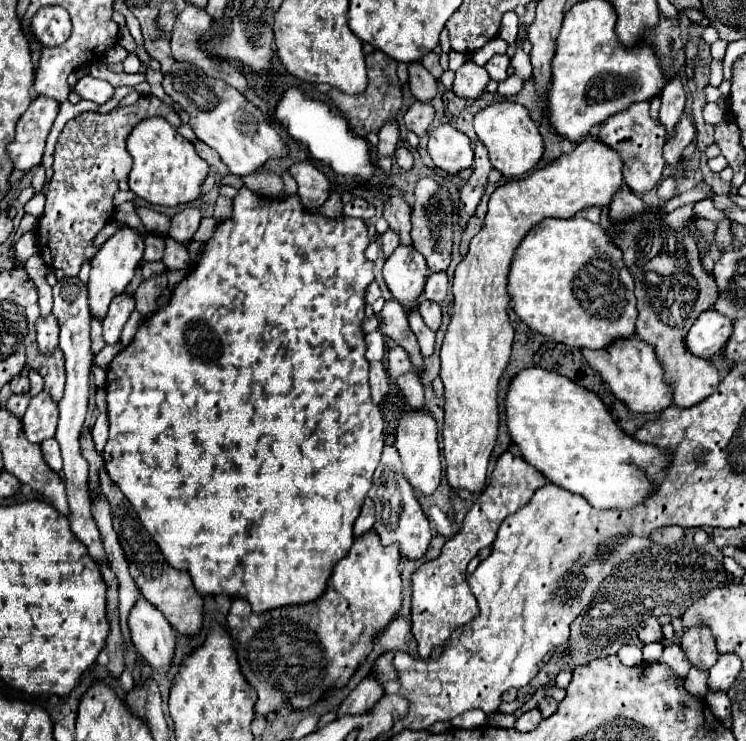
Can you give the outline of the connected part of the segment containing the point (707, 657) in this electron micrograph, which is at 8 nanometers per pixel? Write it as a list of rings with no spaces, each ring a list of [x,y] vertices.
[[[706,626],[686,628],[680,646],[690,658],[690,662],[702,670],[708,670],[720,656],[716,650],[716,638]]]

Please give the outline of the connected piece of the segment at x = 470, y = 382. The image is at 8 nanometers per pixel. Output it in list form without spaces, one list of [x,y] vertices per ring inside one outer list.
[[[588,134],[584,140],[570,154],[562,154],[548,166],[534,170],[530,176],[506,182],[504,186],[496,188],[488,202],[488,212],[484,218],[484,228],[472,238],[470,252],[466,258],[456,266],[454,280],[452,280],[452,294],[454,294],[454,312],[444,336],[444,344],[440,350],[440,378],[444,382],[444,458],[446,458],[446,480],[454,490],[468,490],[472,494],[482,494],[486,488],[486,472],[492,448],[496,444],[498,434],[498,380],[508,364],[514,330],[508,320],[508,290],[506,290],[506,276],[514,256],[516,246],[524,238],[524,234],[540,220],[552,218],[572,218],[576,212],[590,208],[590,206],[608,206],[616,196],[616,190],[624,184],[624,162],[616,150],[604,146],[598,136]]]

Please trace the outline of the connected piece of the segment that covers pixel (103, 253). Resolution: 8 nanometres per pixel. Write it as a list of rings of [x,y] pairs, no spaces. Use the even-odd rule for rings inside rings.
[[[122,226],[116,230],[114,236],[110,236],[102,248],[98,250],[96,258],[92,258],[92,272],[90,272],[90,280],[88,280],[88,298],[90,298],[90,312],[96,318],[104,318],[108,312],[108,306],[112,302],[112,298],[116,294],[122,294],[128,286],[128,282],[134,276],[136,266],[140,264],[144,254],[144,236],[130,226]]]

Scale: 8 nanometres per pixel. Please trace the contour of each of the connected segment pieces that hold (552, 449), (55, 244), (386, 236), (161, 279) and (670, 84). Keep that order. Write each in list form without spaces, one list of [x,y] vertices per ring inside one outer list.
[[[544,368],[520,370],[520,374],[516,374],[506,388],[504,408],[510,438],[522,450],[522,458],[542,472],[550,482],[584,496],[594,508],[600,510],[624,510],[642,502],[654,490],[648,478],[658,478],[670,462],[670,456],[656,450],[656,446],[636,442],[632,436],[626,436],[594,392]]]
[[[152,94],[140,96],[140,100],[136,104],[132,104],[132,106],[114,108],[112,112],[106,112],[106,114],[82,112],[76,118],[68,120],[68,124],[64,126],[64,130],[62,130],[58,142],[56,142],[54,162],[52,162],[54,176],[50,180],[50,192],[46,194],[44,214],[38,218],[38,242],[40,242],[40,248],[42,248],[40,256],[42,256],[46,266],[58,268],[68,278],[72,278],[72,276],[78,276],[82,262],[90,260],[96,254],[96,250],[92,248],[92,238],[112,218],[112,214],[114,214],[112,196],[118,192],[118,182],[126,180],[128,174],[130,174],[130,168],[132,168],[132,158],[126,152],[126,136],[130,134],[130,130],[140,120],[150,118],[150,116],[162,116],[162,118],[166,118],[174,126],[182,124],[180,116],[170,106],[166,106],[162,100],[158,100]]]
[[[386,230],[382,234],[382,252],[386,258],[396,250],[398,244],[400,244],[400,234],[396,230]]]
[[[166,272],[156,276],[156,278],[150,278],[150,280],[144,280],[140,284],[140,288],[136,290],[134,298],[136,298],[136,310],[140,314],[152,314],[156,310],[156,298],[160,294],[160,290],[166,286]]]
[[[672,74],[670,80],[666,82],[664,90],[662,90],[662,108],[660,108],[660,122],[666,126],[668,136],[674,134],[674,126],[682,116],[684,110],[684,102],[686,102],[686,92],[684,92],[684,84],[680,74]]]

